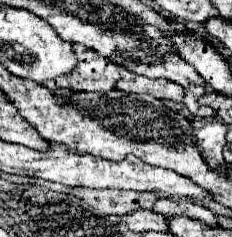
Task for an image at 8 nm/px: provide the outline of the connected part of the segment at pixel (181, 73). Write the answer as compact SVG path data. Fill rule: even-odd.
M170 50L158 62L152 62L152 64L138 62L138 60L128 58L128 56L118 56L112 62L120 64L120 66L126 66L130 72L134 72L138 76L148 76L152 80L166 78L170 82L180 84L185 91L183 103L194 116L204 118L214 118L216 116L212 108L198 103L198 98L206 92L204 78L188 62L184 62L176 52Z

